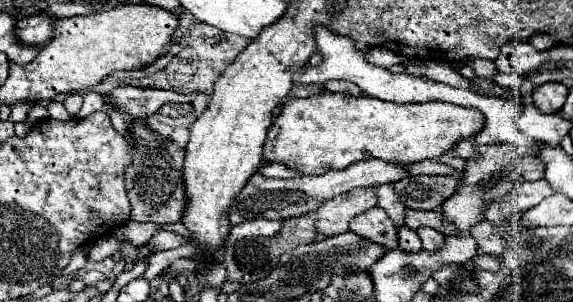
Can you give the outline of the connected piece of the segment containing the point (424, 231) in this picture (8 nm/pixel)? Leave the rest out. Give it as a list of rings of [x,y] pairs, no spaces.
[[[420,227],[416,233],[422,239],[422,249],[426,249],[426,251],[436,251],[436,249],[440,249],[440,245],[444,245],[442,233],[438,233],[432,227]]]

